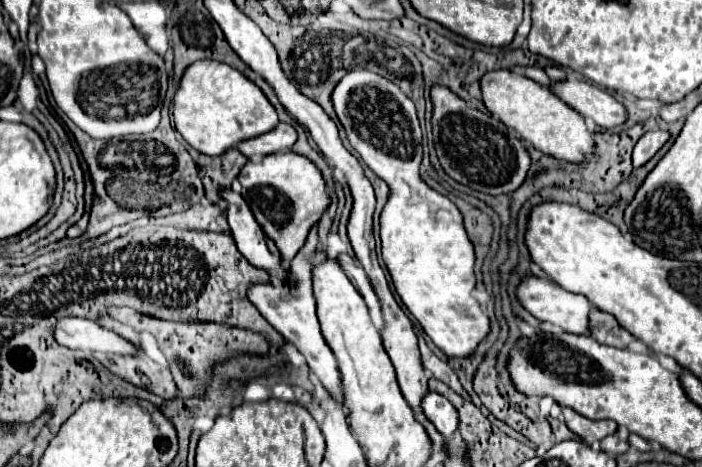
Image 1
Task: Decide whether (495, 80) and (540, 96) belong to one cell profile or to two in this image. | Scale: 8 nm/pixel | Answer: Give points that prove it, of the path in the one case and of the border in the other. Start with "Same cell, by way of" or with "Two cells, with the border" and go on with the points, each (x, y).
Same cell, by way of (518, 85)

